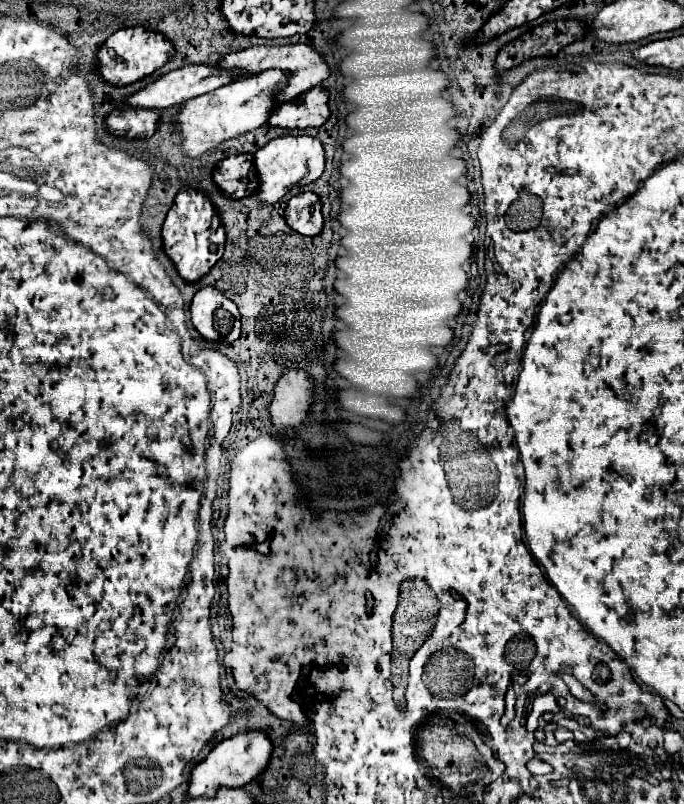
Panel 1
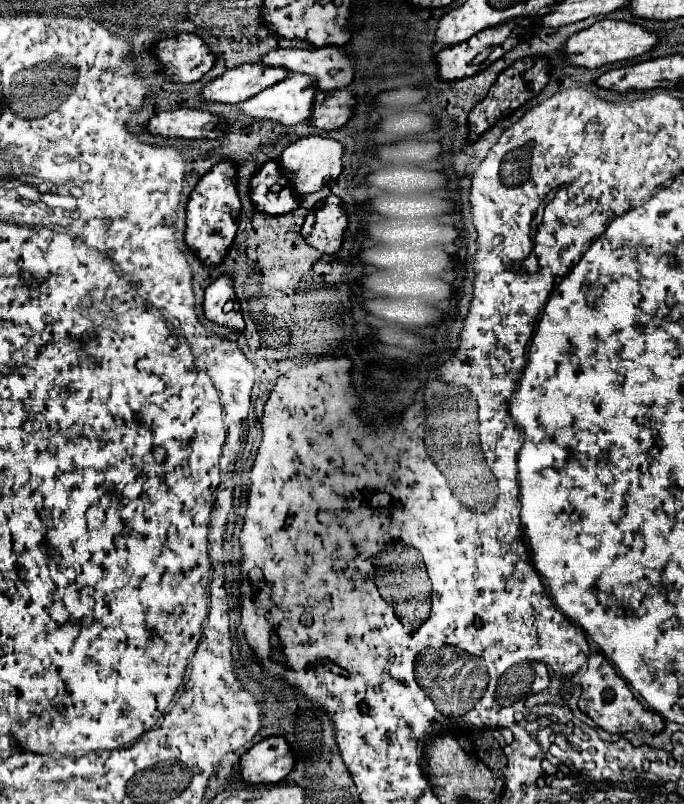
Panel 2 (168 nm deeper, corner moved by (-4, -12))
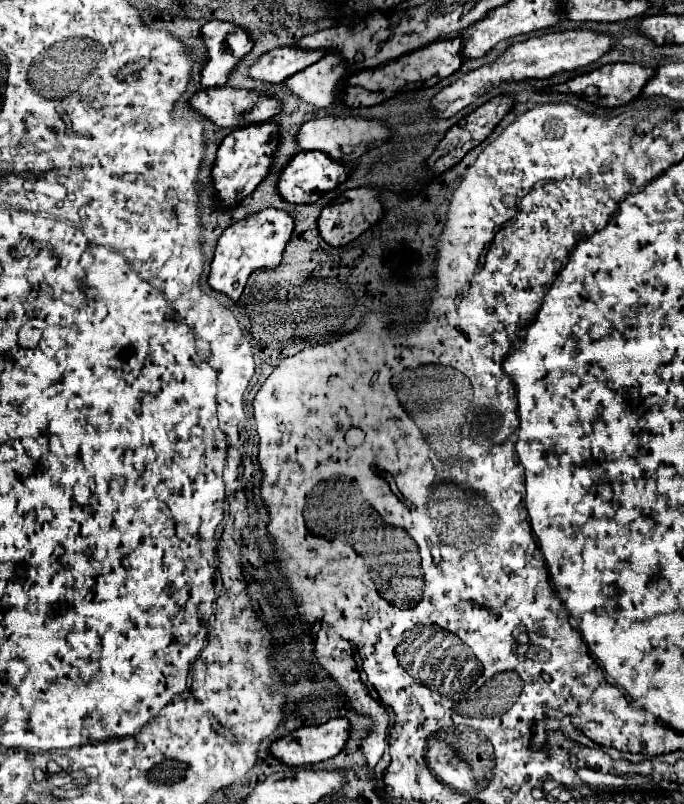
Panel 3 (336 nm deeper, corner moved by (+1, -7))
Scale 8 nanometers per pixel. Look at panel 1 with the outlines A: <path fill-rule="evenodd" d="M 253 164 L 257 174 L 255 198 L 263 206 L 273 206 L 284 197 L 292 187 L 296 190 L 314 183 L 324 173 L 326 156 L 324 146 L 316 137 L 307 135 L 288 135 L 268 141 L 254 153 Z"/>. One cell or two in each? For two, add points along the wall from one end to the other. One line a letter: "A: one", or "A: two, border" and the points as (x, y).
A: one

